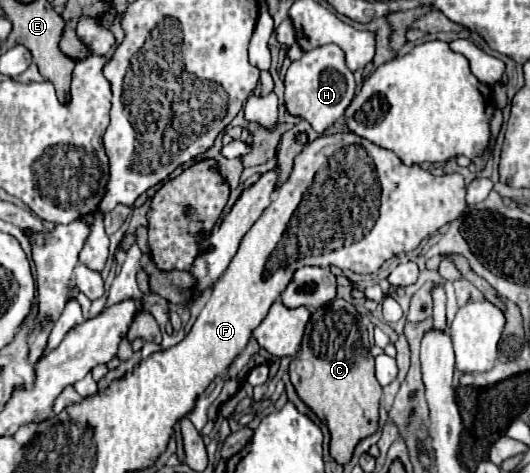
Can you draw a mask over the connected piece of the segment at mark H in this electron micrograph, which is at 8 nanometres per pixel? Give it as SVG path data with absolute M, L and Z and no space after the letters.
M322 45L312 51L306 51L302 59L292 61L288 67L286 79L286 109L290 115L306 119L314 131L322 133L334 121L338 121L344 109L354 97L354 73L346 67L344 51L338 45Z

